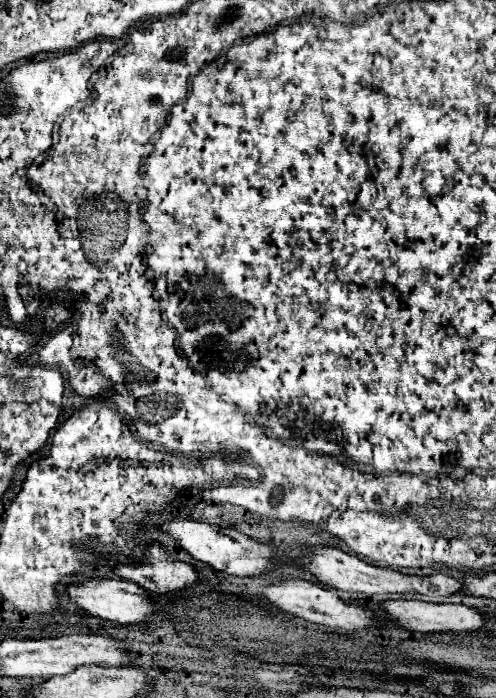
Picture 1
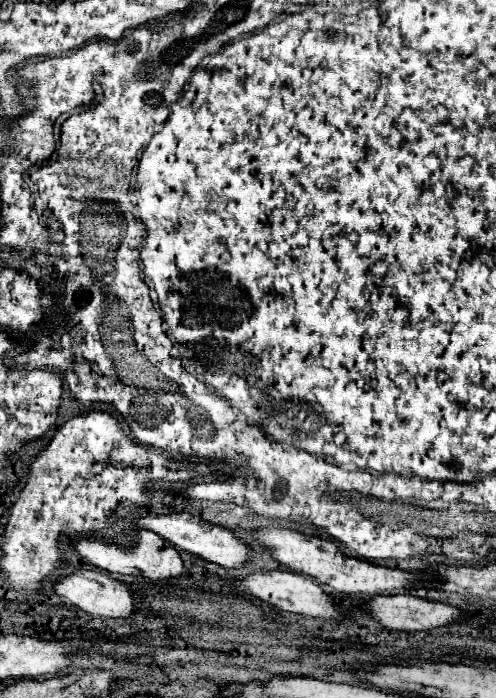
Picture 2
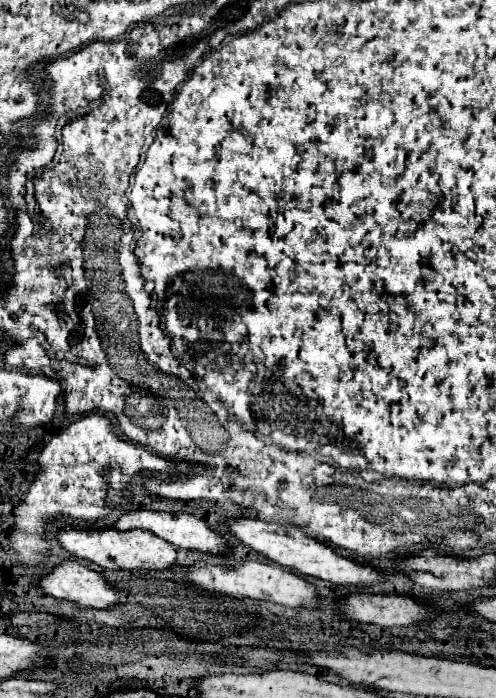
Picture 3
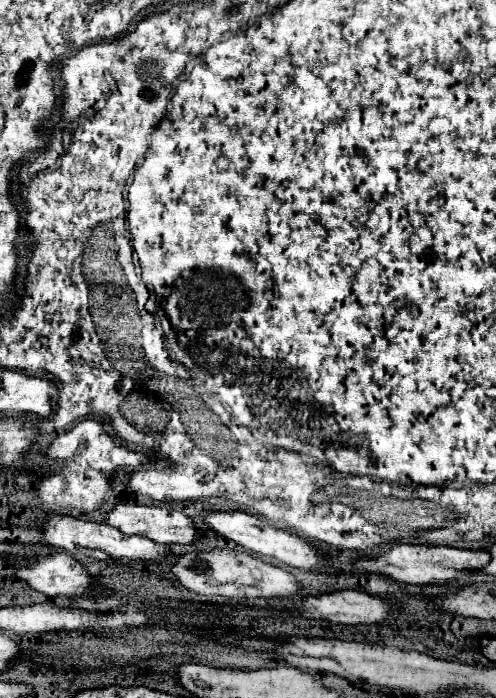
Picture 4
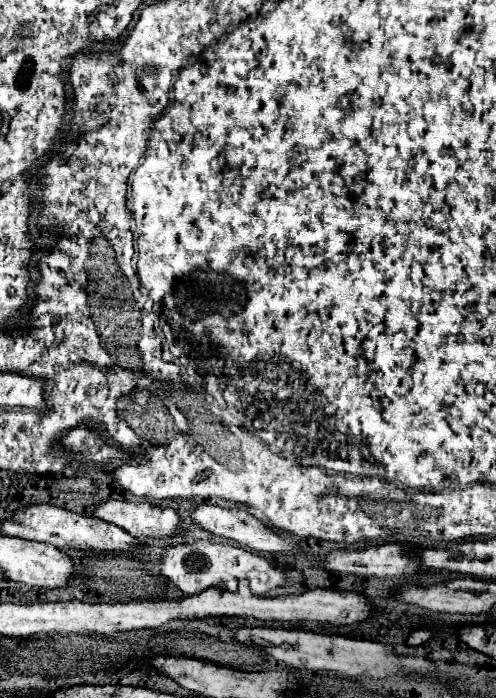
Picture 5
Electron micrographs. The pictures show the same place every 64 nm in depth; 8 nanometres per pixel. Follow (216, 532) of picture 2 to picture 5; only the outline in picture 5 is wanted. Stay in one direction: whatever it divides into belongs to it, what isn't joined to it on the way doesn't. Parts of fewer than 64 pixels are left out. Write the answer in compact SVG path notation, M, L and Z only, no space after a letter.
M110 498L106 502L100 502L92 508L94 516L100 516L102 520L116 524L124 530L128 530L134 536L170 536L176 534L178 528L178 514L172 508L156 506L148 502L128 502L128 500L116 500Z

